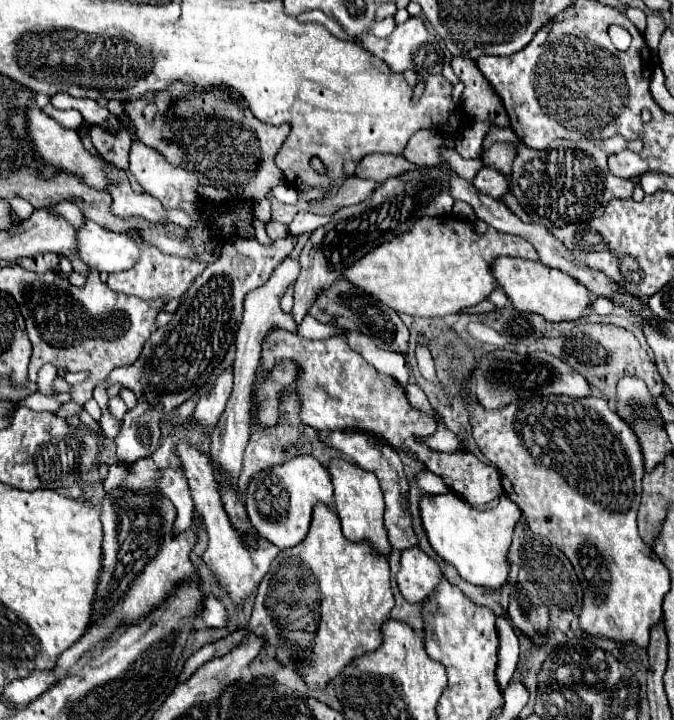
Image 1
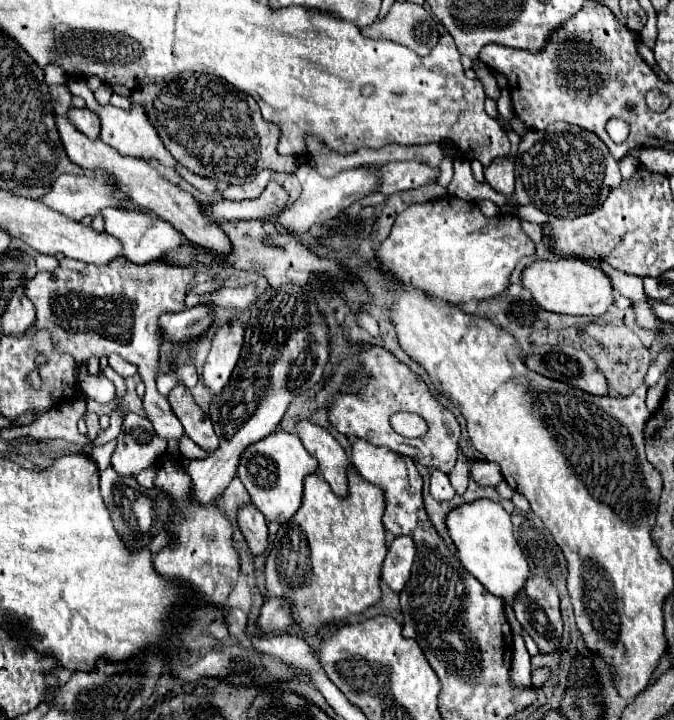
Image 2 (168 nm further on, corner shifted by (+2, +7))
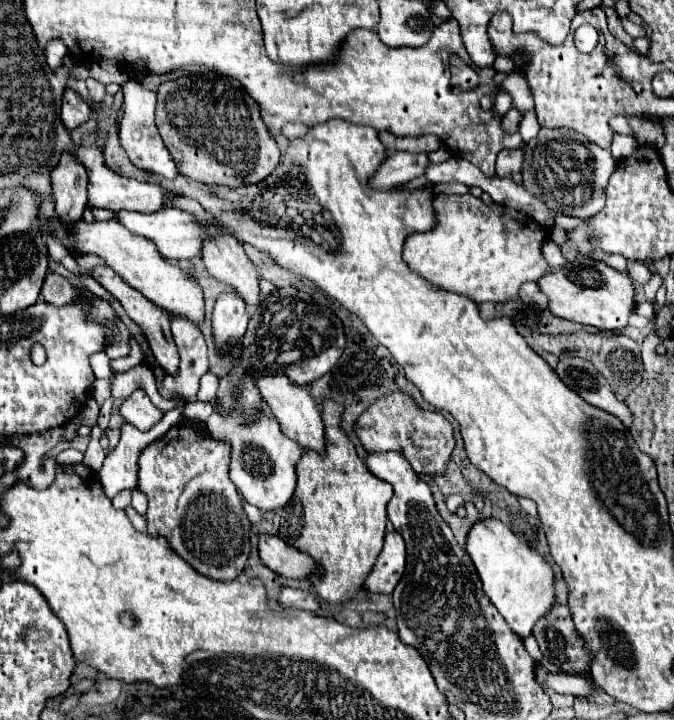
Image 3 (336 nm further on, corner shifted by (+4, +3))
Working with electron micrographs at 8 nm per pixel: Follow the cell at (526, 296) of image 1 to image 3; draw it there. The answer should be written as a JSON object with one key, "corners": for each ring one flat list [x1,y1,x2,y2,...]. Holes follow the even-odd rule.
{"corners":[[580,260,576,264,566,264,564,268,542,276,538,284,548,296,548,308,554,316,580,324,590,324,608,332,622,330,628,324,628,316,638,304,632,278,596,260]]}

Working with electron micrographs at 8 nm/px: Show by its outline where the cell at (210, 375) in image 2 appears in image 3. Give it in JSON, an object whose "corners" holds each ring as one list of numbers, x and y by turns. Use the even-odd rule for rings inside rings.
{"corners":[[232,292,220,294,216,298,214,314,212,314,212,336,216,348,220,350,224,342,242,340,248,320,250,314,240,294,232,294]]}

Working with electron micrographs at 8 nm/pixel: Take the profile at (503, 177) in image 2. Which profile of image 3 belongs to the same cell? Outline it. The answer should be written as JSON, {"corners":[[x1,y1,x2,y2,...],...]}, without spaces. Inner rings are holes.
{"corners":[[514,148,514,150,502,150,498,154,498,162,496,162,496,174,500,178,506,178,514,172,520,172,522,168,522,160,524,160,524,148]]}

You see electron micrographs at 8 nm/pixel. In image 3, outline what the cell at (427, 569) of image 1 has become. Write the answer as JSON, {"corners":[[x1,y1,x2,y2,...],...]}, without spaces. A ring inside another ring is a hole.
{"corners":[[388,532,382,552,364,580,364,588,378,594,392,594,404,574,404,566,406,566,404,540,400,532]]}

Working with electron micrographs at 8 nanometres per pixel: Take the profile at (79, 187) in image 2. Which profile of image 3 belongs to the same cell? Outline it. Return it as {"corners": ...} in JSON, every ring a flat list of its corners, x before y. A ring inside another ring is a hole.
{"corners":[[94,144,90,148,78,148,78,156,84,158,84,168,88,172,88,206,100,206,100,208,108,208,112,212,120,212,120,210,134,210,134,212,158,212,162,208,168,206,168,202,178,196,180,192,172,192,160,184,148,184,148,182,140,182,140,180,132,180,126,176,120,176,116,172,112,172,106,162,104,156,100,152,100,148]]}

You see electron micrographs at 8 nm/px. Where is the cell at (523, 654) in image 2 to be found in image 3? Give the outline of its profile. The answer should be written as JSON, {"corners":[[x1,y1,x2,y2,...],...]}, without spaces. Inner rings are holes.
{"corners":[[494,518,480,520,472,526,466,552,476,564,476,570,484,584,484,592,488,594,492,604,512,626,512,630,520,638,526,638,532,632,534,622,540,616,546,616,546,612,550,612,552,604,556,602,552,566,544,560,540,552,536,552,528,544,520,544,520,540,512,534,508,526]]}

